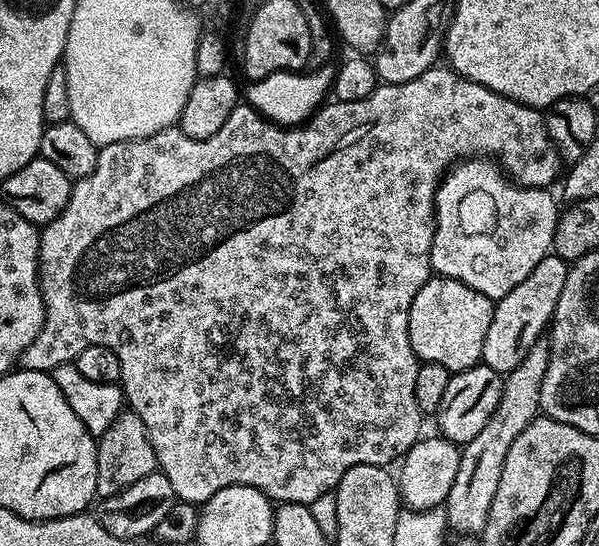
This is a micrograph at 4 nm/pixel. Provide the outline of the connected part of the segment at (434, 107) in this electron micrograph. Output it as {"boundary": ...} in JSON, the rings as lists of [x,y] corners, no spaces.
{"boundary":[[[436,64],[430,70],[421,72],[421,76],[417,76],[417,80],[405,80],[405,84],[376,85],[375,90],[365,100],[353,100],[352,102],[328,101],[326,104],[319,106],[318,110],[302,125],[282,127],[275,122],[271,122],[270,119],[264,118],[254,107],[248,104],[240,104],[233,108],[229,120],[225,120],[225,124],[221,124],[221,132],[217,132],[205,140],[190,138],[185,136],[183,130],[172,128],[157,132],[148,138],[134,138],[117,144],[100,146],[98,151],[99,155],[97,156],[95,170],[89,172],[89,176],[78,179],[72,185],[69,204],[52,222],[42,227],[39,235],[39,287],[43,293],[43,303],[47,311],[45,312],[45,324],[41,328],[37,340],[33,340],[33,344],[29,344],[29,348],[25,348],[21,366],[24,370],[45,370],[50,372],[56,370],[61,364],[74,362],[75,357],[81,352],[85,352],[85,348],[90,346],[100,346],[113,351],[121,364],[119,382],[125,391],[126,405],[137,416],[141,416],[141,424],[145,424],[145,432],[149,436],[149,442],[153,444],[158,469],[169,480],[169,484],[173,484],[176,499],[180,502],[192,504],[208,502],[214,494],[221,492],[221,488],[252,486],[261,491],[262,494],[266,494],[272,503],[292,502],[293,504],[310,506],[313,500],[317,500],[317,496],[332,493],[336,484],[341,480],[341,476],[345,476],[345,472],[349,472],[349,468],[353,468],[357,464],[390,467],[391,462],[398,463],[407,450],[413,448],[413,444],[418,442],[424,433],[423,422],[425,422],[425,415],[417,408],[417,396],[413,396],[413,380],[417,380],[417,372],[421,363],[415,357],[413,348],[409,344],[409,308],[413,304],[413,296],[417,296],[420,288],[433,276],[431,249],[433,248],[433,232],[435,231],[435,193],[439,187],[439,182],[456,162],[476,156],[497,156],[499,165],[514,181],[521,186],[532,186],[538,190],[550,187],[552,185],[550,182],[555,177],[557,177],[556,179],[560,177],[559,166],[561,167],[559,149],[555,146],[555,141],[547,131],[547,119],[536,107],[526,106],[513,98],[507,98],[503,94],[493,92],[479,82],[461,76],[457,71],[443,64]]]}

